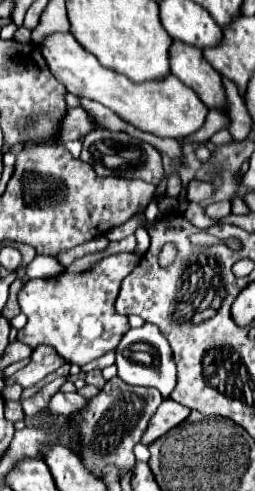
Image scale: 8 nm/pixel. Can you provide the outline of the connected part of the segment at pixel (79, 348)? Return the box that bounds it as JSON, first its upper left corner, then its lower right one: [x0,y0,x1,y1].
[17,253,137,365]

